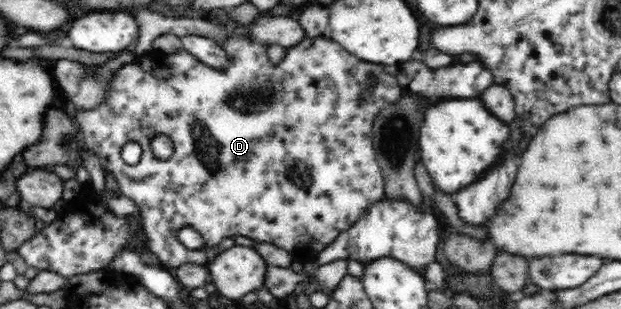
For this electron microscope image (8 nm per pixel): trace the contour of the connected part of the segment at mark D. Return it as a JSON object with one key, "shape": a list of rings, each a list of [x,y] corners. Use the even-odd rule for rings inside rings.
{"shape":[[[227,22],[221,27],[225,29],[225,38],[215,41],[223,47],[223,51],[229,57],[227,66],[221,67],[222,70],[201,62],[193,55],[175,56],[175,58],[171,56],[171,66],[177,72],[167,72],[167,68],[169,68],[167,64],[155,64],[151,68],[151,76],[145,74],[145,80],[135,80],[135,64],[125,64],[120,68],[119,74],[112,78],[110,89],[106,94],[106,101],[91,109],[91,112],[79,112],[74,120],[79,124],[79,130],[85,137],[86,148],[98,157],[103,169],[111,171],[113,183],[122,196],[130,198],[137,206],[142,228],[147,236],[149,250],[157,255],[160,263],[167,270],[177,270],[187,263],[201,266],[207,264],[207,257],[205,257],[203,249],[189,250],[179,240],[178,230],[185,227],[199,231],[199,234],[205,239],[206,246],[217,246],[223,239],[229,237],[246,236],[253,241],[269,242],[269,244],[282,248],[288,253],[293,250],[305,250],[307,254],[312,254],[315,258],[339,234],[358,221],[373,203],[384,198],[384,180],[376,158],[372,130],[376,116],[387,105],[398,101],[399,92],[403,87],[395,76],[385,72],[382,64],[360,60],[359,57],[349,54],[348,50],[343,50],[343,46],[339,46],[339,43],[332,38],[305,37],[297,46],[293,47],[285,61],[274,64],[269,60],[268,47],[248,36],[245,27],[239,27],[239,24],[234,22]],[[157,134],[166,134],[174,144],[174,153],[169,160],[157,160],[155,155],[151,153],[149,144],[151,138]],[[126,142],[140,144],[143,152],[138,164],[127,165],[120,158],[121,149]]]}

